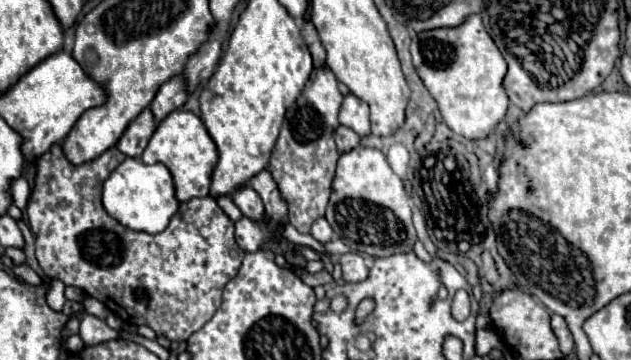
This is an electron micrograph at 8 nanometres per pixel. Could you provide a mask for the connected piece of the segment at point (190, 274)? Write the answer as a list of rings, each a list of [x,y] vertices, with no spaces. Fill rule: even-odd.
[[[55,143],[39,157],[35,187],[27,205],[27,221],[35,233],[35,255],[49,279],[61,279],[65,285],[83,289],[89,297],[105,303],[125,323],[147,325],[157,335],[181,343],[199,331],[219,309],[223,287],[237,275],[245,251],[235,243],[235,223],[211,197],[181,203],[167,229],[157,235],[127,229],[107,215],[101,205],[103,183],[123,159],[125,155],[117,147],[111,147],[89,163],[73,165],[63,153],[63,143]]]

